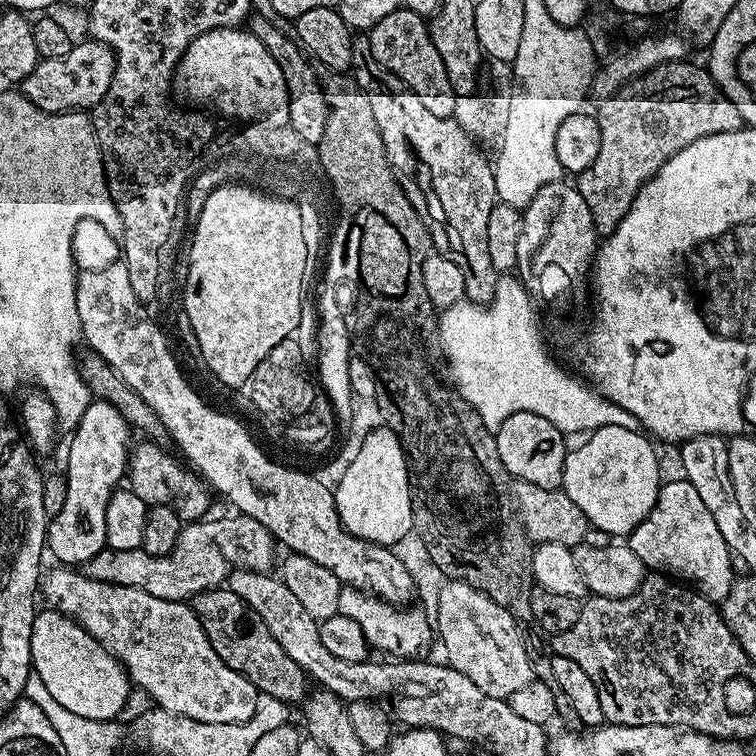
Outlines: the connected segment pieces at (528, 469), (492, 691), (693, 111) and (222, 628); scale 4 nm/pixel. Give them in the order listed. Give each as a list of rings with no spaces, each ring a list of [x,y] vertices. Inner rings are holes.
[[[519,412],[510,414],[510,418],[506,418],[502,426],[495,429],[494,435],[498,458],[502,458],[502,466],[506,466],[509,477],[543,488],[561,487],[563,464],[570,448],[569,445],[564,445],[565,433],[560,432],[554,422],[546,422],[546,418],[533,412]]]
[[[461,580],[444,582],[440,593],[436,596],[434,628],[438,633],[438,640],[440,636],[441,642],[444,643],[444,652],[448,655],[445,656],[447,664],[454,670],[466,674],[466,678],[470,678],[470,682],[474,682],[474,686],[478,686],[478,690],[490,694],[490,698],[507,700],[509,696],[514,694],[514,690],[526,686],[526,682],[534,679],[530,660],[526,656],[526,640],[524,636],[520,637],[521,626],[516,623],[505,608],[498,606],[498,602],[486,598],[486,594],[474,590],[474,586]]]
[[[683,59],[654,66],[635,80],[629,80],[612,96],[599,101],[600,109],[595,109],[594,115],[602,134],[602,150],[598,150],[598,158],[594,158],[592,165],[578,173],[574,185],[586,200],[601,237],[607,238],[618,226],[618,222],[626,218],[634,198],[644,188],[645,182],[652,180],[661,166],[674,158],[674,154],[678,154],[678,150],[690,146],[690,142],[698,142],[698,138],[737,132],[739,128],[745,127],[742,114],[738,114],[738,106],[734,106],[734,102],[730,102],[730,98],[720,92],[707,67],[700,65],[699,68],[696,64],[688,63],[687,59]]]
[[[221,586],[199,592],[198,595],[192,597],[190,607],[193,614],[200,620],[206,638],[210,638],[210,646],[214,646],[218,658],[222,658],[222,662],[226,662],[230,670],[238,670],[242,673],[256,687],[257,693],[278,698],[283,704],[289,706],[295,706],[296,703],[299,705],[305,699],[309,691],[309,677],[298,666],[298,662],[294,662],[294,658],[287,656],[282,646],[278,646],[274,634],[266,630],[266,622],[262,622],[262,618],[258,618],[258,614],[252,611],[242,598],[238,598],[238,594],[234,594],[231,588]]]

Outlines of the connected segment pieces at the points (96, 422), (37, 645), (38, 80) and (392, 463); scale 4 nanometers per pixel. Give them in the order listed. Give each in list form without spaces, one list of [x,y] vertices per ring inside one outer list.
[[[93,399],[71,433],[66,469],[66,502],[57,516],[50,520],[46,537],[47,551],[51,555],[53,552],[61,565],[75,565],[75,560],[87,562],[105,551],[108,542],[106,510],[113,492],[126,476],[130,451],[128,432],[130,425],[114,405]]]
[[[55,610],[37,611],[32,627],[30,650],[33,673],[38,678],[42,678],[42,686],[50,690],[50,698],[54,698],[54,702],[59,702],[61,706],[66,706],[66,710],[82,718],[115,721],[116,715],[127,706],[128,688],[130,689],[128,673],[124,671],[120,661],[116,660],[82,625],[69,616],[63,616]]]
[[[87,42],[88,44],[73,43],[72,49],[68,56],[62,59],[46,60],[41,59],[32,71],[32,75],[27,76],[22,82],[22,91],[34,106],[38,106],[43,112],[57,111],[56,104],[56,68],[60,71],[60,80],[64,83],[64,100],[69,109],[88,110],[93,107],[95,101],[104,95],[108,88],[110,78],[114,74],[116,57],[112,55],[111,48],[107,44],[99,42]]]
[[[376,426],[365,434],[362,448],[355,456],[354,462],[347,467],[346,474],[334,489],[336,509],[342,526],[350,534],[375,544],[391,546],[407,532],[413,531],[412,526],[412,491],[408,481],[408,460],[404,457],[404,448],[400,440],[387,426]]]

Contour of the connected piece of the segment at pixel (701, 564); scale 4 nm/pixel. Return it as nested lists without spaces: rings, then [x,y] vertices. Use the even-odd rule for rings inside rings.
[[[677,478],[661,483],[653,509],[626,537],[626,543],[643,562],[645,569],[667,574],[691,586],[713,602],[723,602],[734,579],[734,557],[722,530],[714,523],[714,514],[706,510],[706,502],[689,480]]]

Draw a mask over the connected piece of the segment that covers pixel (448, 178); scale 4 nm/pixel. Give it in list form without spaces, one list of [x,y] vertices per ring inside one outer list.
[[[353,35],[350,75],[370,100],[371,109],[374,110],[374,119],[382,134],[389,165],[405,198],[409,200],[409,205],[428,227],[435,251],[442,252],[454,262],[458,262],[458,270],[462,270],[462,278],[466,278],[465,297],[474,304],[488,304],[492,300],[498,279],[494,262],[490,262],[490,249],[486,247],[486,226],[490,222],[490,210],[498,202],[494,168],[489,157],[487,160],[483,156],[481,145],[470,132],[452,118],[438,118],[438,114],[426,110],[418,94],[410,91],[394,73],[386,70],[386,66],[379,64],[370,55],[370,42],[367,35]]]

